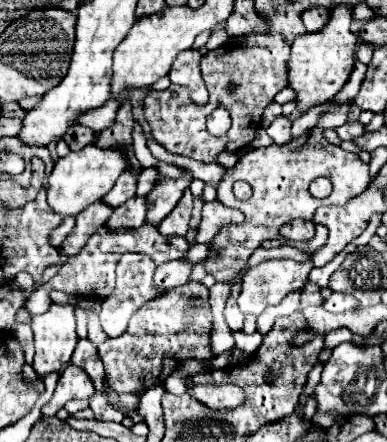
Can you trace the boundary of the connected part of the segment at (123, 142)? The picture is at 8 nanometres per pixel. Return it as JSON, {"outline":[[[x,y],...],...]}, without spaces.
{"outline":[[[124,98],[116,112],[116,122],[110,128],[98,132],[96,146],[124,148],[128,154],[128,166],[132,170],[140,170],[140,162],[134,158],[134,152],[132,152],[132,136],[130,134],[132,134],[132,104],[128,98]]]}

